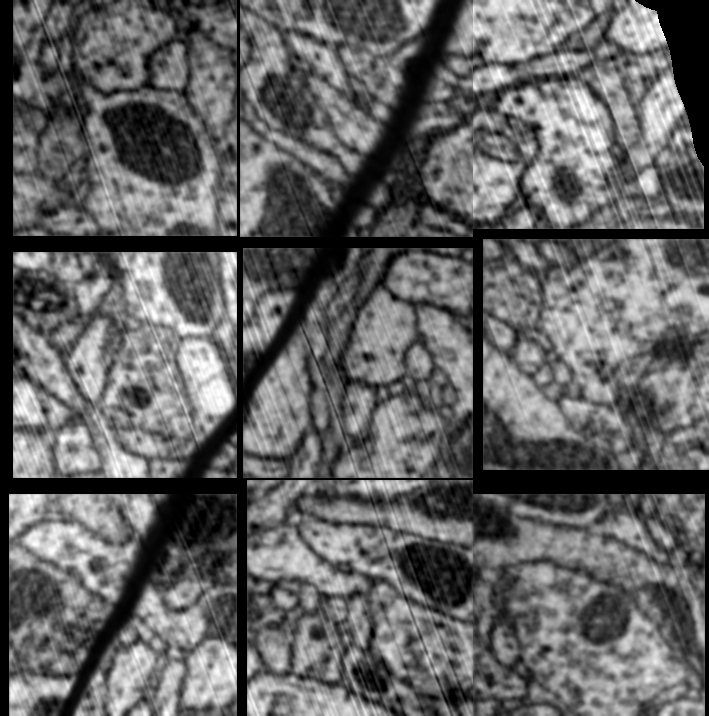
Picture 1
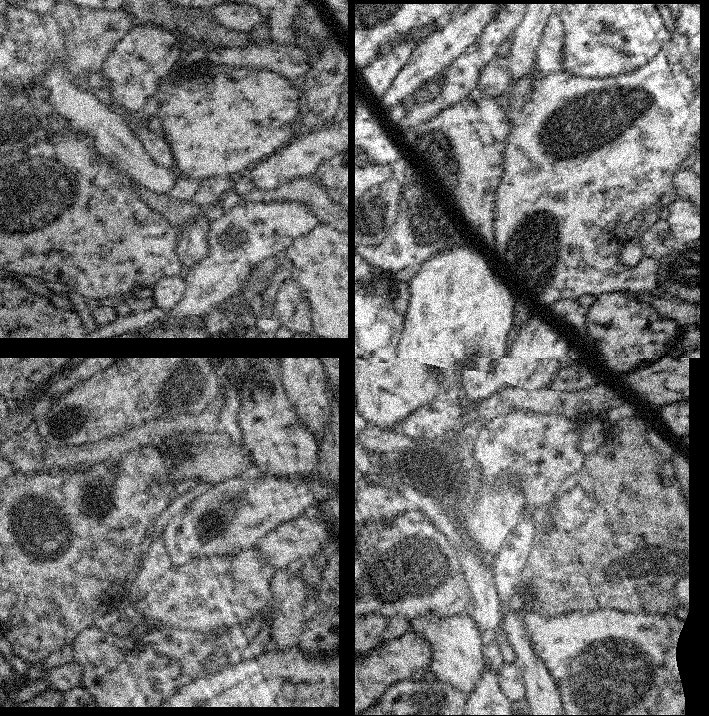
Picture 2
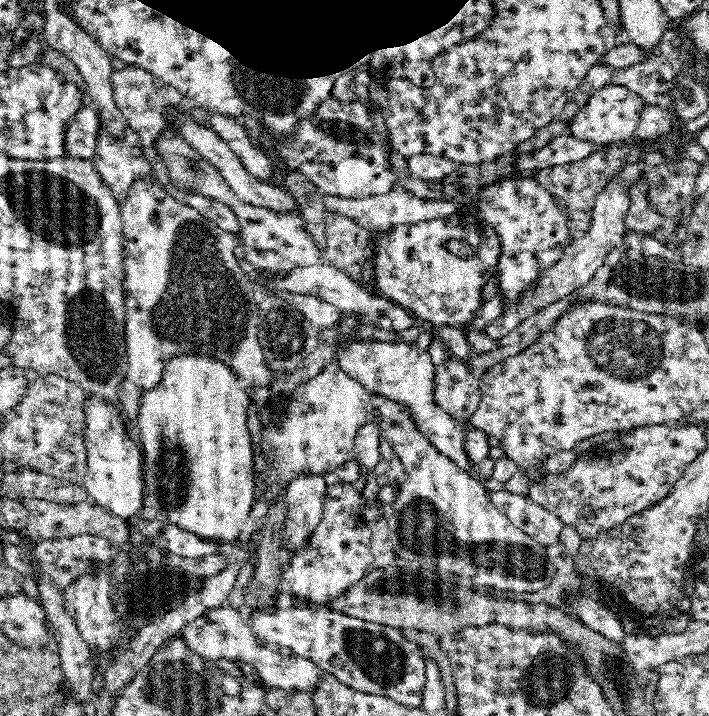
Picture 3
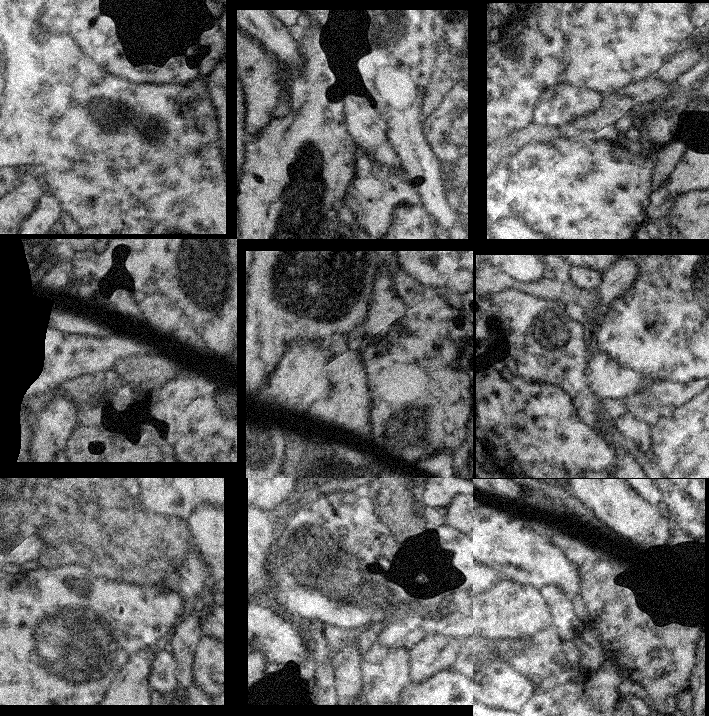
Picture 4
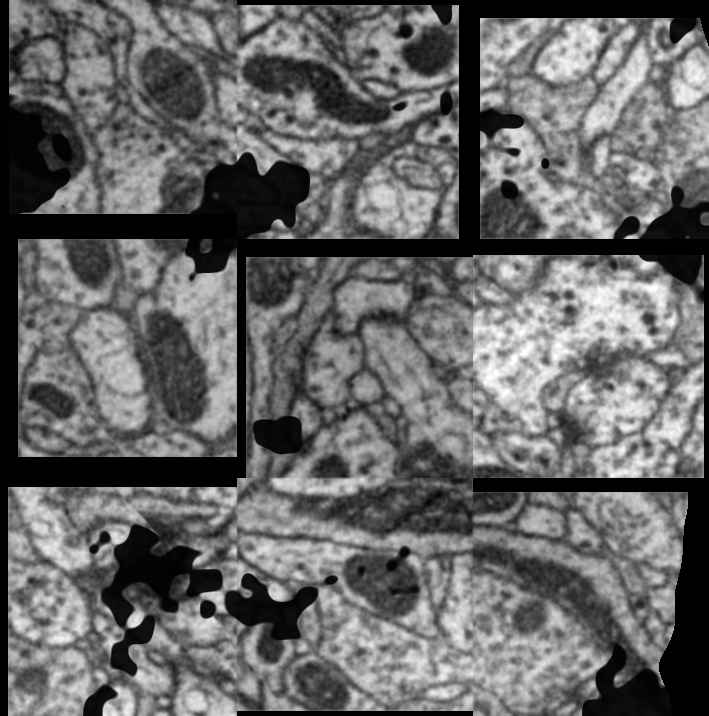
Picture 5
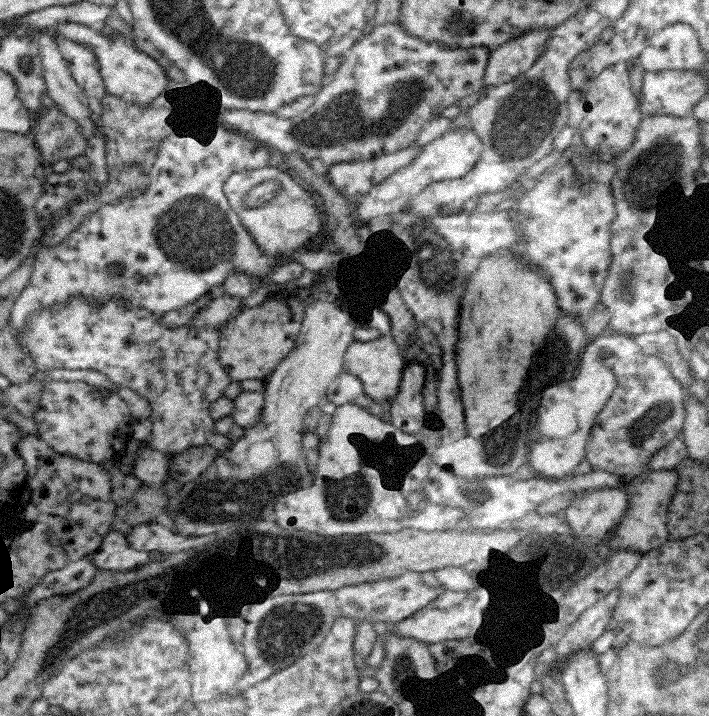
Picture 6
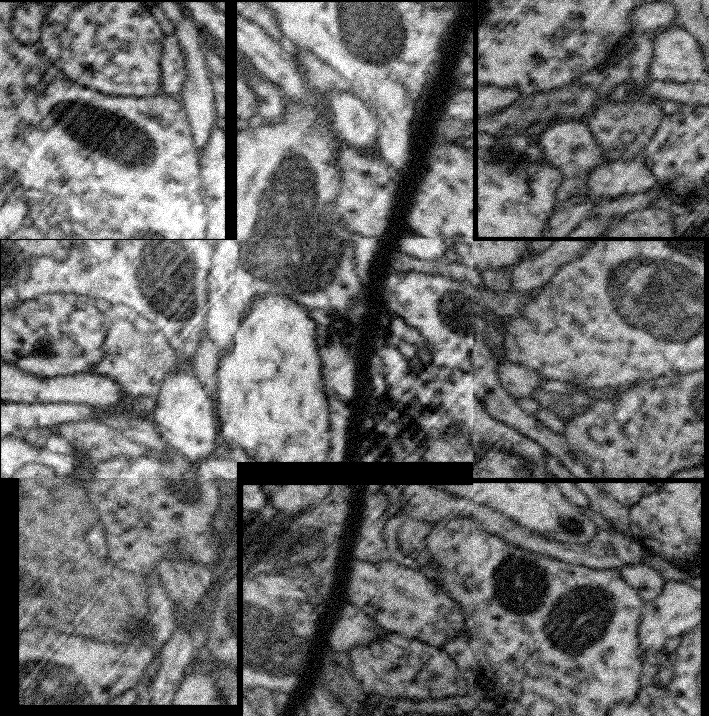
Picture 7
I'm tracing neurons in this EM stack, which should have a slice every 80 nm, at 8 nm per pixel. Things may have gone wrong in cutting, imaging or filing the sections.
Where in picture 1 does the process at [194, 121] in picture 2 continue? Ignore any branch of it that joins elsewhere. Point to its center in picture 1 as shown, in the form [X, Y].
[476, 186]

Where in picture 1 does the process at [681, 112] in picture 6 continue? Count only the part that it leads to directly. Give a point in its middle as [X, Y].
[171, 68]

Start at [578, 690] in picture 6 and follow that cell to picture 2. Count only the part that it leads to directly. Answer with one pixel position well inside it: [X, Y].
[541, 694]

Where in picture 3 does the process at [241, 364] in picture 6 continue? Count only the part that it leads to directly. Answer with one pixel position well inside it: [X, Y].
[457, 389]

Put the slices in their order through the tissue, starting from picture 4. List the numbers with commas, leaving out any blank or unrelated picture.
4, 7, 2, 3, 1, 5, 6

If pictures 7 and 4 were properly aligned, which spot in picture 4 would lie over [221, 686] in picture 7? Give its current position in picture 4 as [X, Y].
[269, 636]

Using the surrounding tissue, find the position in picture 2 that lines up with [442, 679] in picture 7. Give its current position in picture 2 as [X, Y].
[172, 596]

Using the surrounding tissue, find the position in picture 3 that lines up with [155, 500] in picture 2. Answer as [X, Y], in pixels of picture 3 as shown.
[440, 641]

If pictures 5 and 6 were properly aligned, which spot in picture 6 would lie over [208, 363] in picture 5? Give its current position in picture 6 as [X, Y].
[511, 400]

